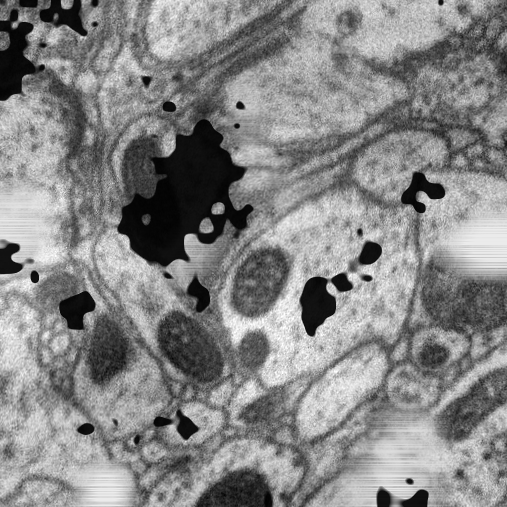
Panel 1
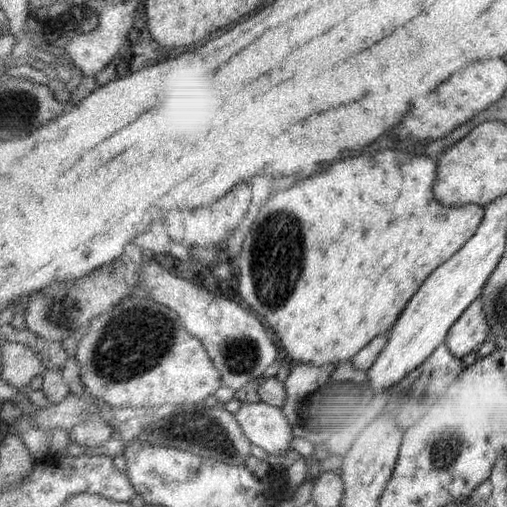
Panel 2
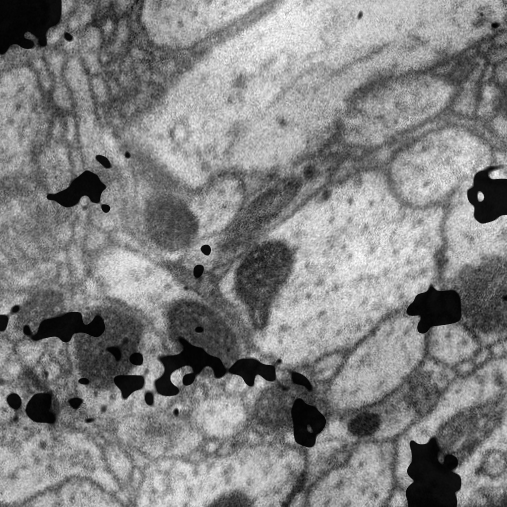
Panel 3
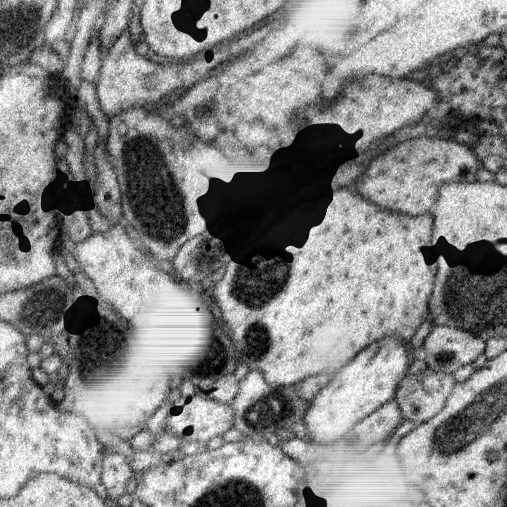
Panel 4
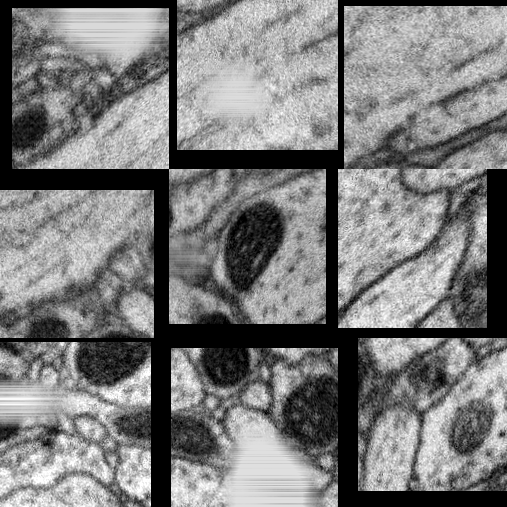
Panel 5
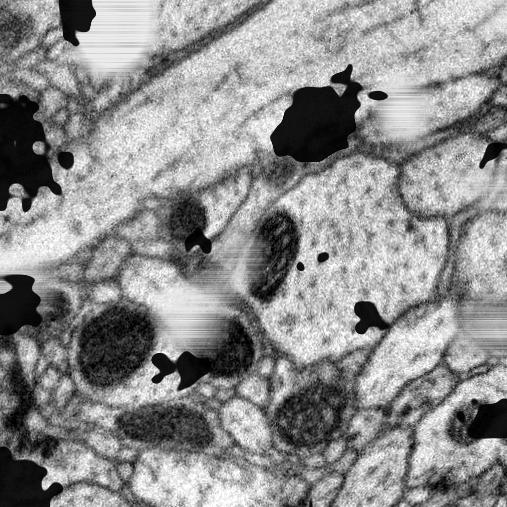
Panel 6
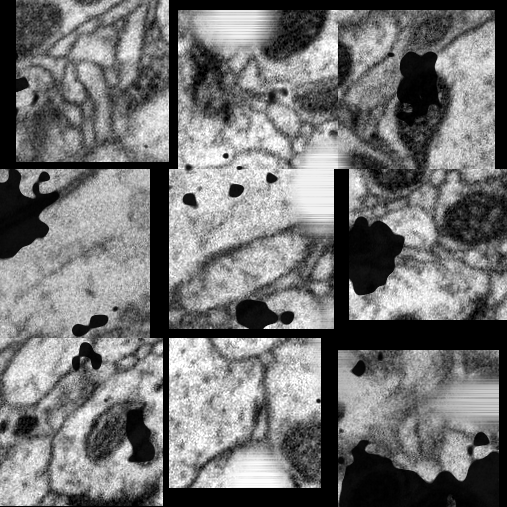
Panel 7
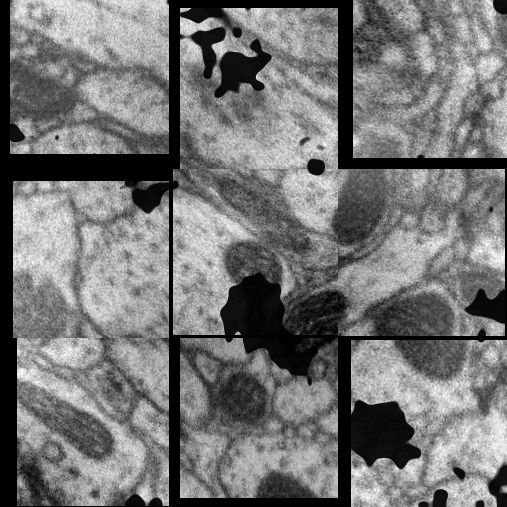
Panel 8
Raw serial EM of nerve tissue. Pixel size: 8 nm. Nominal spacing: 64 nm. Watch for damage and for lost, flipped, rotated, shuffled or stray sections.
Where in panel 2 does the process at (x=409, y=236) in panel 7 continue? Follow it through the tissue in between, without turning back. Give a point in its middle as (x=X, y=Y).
(x=266, y=427)

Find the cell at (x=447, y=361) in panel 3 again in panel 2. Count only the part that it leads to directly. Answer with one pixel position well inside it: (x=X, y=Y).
(x=468, y=335)

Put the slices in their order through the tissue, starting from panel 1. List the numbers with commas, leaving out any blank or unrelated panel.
1, 4, 8, 3, 7, 6, 5, 2

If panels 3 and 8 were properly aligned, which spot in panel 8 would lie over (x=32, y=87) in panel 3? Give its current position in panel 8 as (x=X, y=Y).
(x=505, y=95)

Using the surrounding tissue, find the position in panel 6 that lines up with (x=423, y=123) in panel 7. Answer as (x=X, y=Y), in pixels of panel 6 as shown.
(x=271, y=271)

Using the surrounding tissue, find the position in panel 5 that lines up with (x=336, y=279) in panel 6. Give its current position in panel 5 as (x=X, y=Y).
(x=314, y=263)

